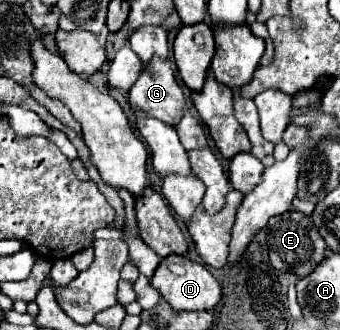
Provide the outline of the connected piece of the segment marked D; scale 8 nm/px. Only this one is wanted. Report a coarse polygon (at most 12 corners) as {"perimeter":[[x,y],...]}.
{"perimeter":[[177,254],[151,286],[175,310],[211,310],[221,286],[205,266]]}

